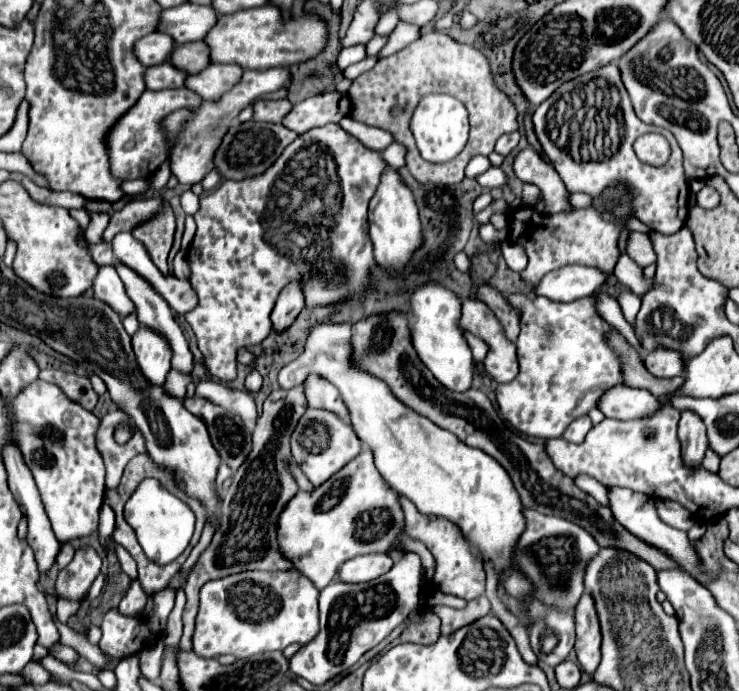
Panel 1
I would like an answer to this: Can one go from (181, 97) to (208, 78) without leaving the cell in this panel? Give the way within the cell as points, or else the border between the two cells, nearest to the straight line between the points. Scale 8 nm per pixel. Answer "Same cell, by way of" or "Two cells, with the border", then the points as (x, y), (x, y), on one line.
Two cells, with the border (185, 87), (188, 88), (188, 90), (192, 90), (192, 92), (195, 92), (202, 99)

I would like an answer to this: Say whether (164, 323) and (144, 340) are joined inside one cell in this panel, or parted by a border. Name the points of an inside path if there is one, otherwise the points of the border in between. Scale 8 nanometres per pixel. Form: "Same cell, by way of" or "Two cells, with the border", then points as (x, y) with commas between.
Two cells, with the border (141, 325), (160, 333), (160, 336), (166, 339), (172, 351), (171, 369)

